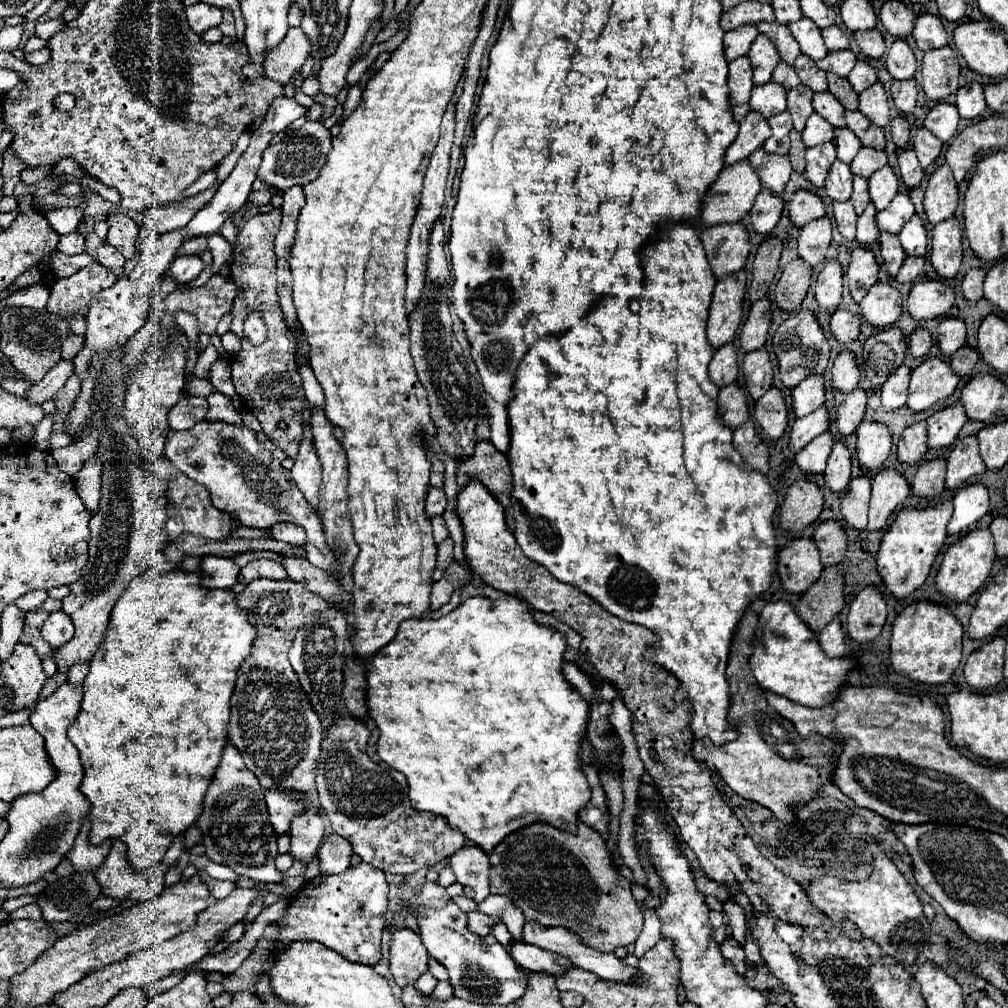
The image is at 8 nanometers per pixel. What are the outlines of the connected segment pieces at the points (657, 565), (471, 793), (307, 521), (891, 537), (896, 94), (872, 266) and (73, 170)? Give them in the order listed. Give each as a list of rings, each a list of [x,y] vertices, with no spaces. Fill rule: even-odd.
[[[674,223],[668,225],[666,229],[660,231],[660,237],[650,245],[650,247],[644,247],[640,255],[626,255],[624,261],[634,261],[634,263],[640,263],[644,267],[644,279],[642,279],[642,285],[628,285],[626,293],[620,295],[620,297],[604,297],[600,299],[600,303],[570,331],[566,331],[562,337],[554,337],[554,335],[542,335],[542,337],[536,337],[536,341],[530,345],[528,353],[524,355],[520,367],[518,367],[518,373],[516,373],[516,383],[514,383],[514,393],[516,397],[510,401],[510,407],[508,407],[508,417],[510,417],[510,451],[508,451],[508,461],[510,461],[510,469],[512,469],[512,475],[514,475],[514,495],[512,495],[512,515],[516,519],[516,527],[514,527],[514,535],[516,535],[516,541],[518,545],[522,547],[524,555],[540,565],[544,565],[558,581],[562,583],[568,583],[568,585],[574,585],[578,587],[580,591],[584,591],[586,595],[590,595],[594,601],[598,601],[602,605],[602,609],[610,611],[612,615],[624,619],[624,621],[630,621],[630,623],[638,623],[638,625],[644,625],[648,627],[650,631],[654,631],[658,637],[660,637],[660,647],[658,649],[652,649],[648,651],[648,659],[652,663],[660,663],[664,669],[668,669],[670,673],[676,675],[676,679],[680,681],[684,693],[690,697],[690,703],[692,703],[692,735],[694,739],[704,739],[708,737],[712,743],[716,745],[722,745],[722,743],[728,743],[728,741],[734,741],[738,737],[738,729],[734,725],[728,723],[728,711],[730,711],[730,687],[728,687],[728,681],[726,681],[726,665],[728,665],[728,653],[730,653],[730,643],[732,643],[732,637],[734,637],[734,631],[742,619],[742,615],[746,613],[746,609],[752,607],[752,603],[756,599],[760,599],[760,595],[764,591],[770,589],[772,585],[772,577],[774,577],[774,571],[776,571],[776,557],[778,557],[778,547],[776,547],[776,531],[774,531],[774,523],[772,523],[772,517],[774,517],[774,511],[778,507],[778,495],[776,495],[776,489],[770,485],[768,477],[760,471],[754,471],[750,469],[748,463],[744,463],[740,451],[736,451],[736,447],[732,445],[732,433],[734,429],[728,427],[720,413],[718,413],[718,387],[712,383],[710,375],[708,375],[708,363],[714,355],[714,349],[710,347],[708,339],[706,339],[706,319],[708,319],[708,307],[710,307],[710,299],[712,299],[712,291],[714,291],[714,285],[716,285],[716,277],[708,265],[708,259],[706,259],[706,253],[704,253],[704,247],[702,247],[702,241],[700,241],[700,231],[688,223]],[[630,303],[638,303],[638,311],[630,311]]]
[[[508,595],[504,599],[488,599],[488,597],[472,597],[466,599],[458,609],[444,615],[442,619],[408,619],[398,627],[396,637],[382,647],[372,661],[368,663],[368,709],[370,717],[380,729],[378,739],[378,757],[386,761],[396,771],[404,773],[408,779],[408,799],[416,811],[430,811],[448,819],[452,829],[458,829],[468,841],[472,841],[482,851],[490,853],[494,847],[510,833],[528,827],[530,823],[550,823],[558,829],[576,831],[578,813],[590,801],[590,785],[586,783],[586,775],[582,771],[582,763],[578,759],[582,735],[586,735],[586,723],[590,713],[590,703],[566,681],[562,673],[564,653],[568,649],[566,637],[550,627],[538,625],[528,611],[526,601],[516,595]]]
[[[202,421],[202,427],[190,431],[170,431],[166,439],[166,457],[184,475],[208,487],[214,507],[226,511],[244,527],[270,529],[274,523],[294,523],[306,531],[306,559],[324,569],[336,571],[338,561],[328,549],[322,533],[322,523],[314,507],[310,507],[298,491],[290,471],[256,439],[256,433],[246,425]]]
[[[942,501],[938,505],[928,507],[904,507],[886,535],[882,537],[878,551],[878,571],[888,587],[888,591],[896,597],[906,597],[916,591],[928,577],[932,563],[936,561],[944,541],[946,541],[946,523],[952,515],[952,501]]]
[[[914,79],[894,81],[890,93],[892,93],[892,99],[894,99],[896,109],[900,109],[906,115],[910,115],[914,111],[914,107],[916,107],[916,95],[918,95],[916,81]]]
[[[858,247],[852,251],[846,279],[850,285],[852,297],[856,301],[862,301],[862,297],[868,293],[868,289],[878,281],[878,271],[880,271],[880,265],[870,249]]]
[[[64,158],[62,159],[53,169],[54,170],[64,170],[64,173],[71,174],[76,177],[81,177],[84,172],[80,171],[82,170],[79,165],[72,159],[72,158]]]

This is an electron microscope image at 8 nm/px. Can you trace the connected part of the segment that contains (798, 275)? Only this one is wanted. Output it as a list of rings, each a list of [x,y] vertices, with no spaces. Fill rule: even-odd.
[[[800,257],[790,261],[782,269],[782,275],[780,275],[776,289],[774,289],[776,305],[782,309],[788,309],[788,311],[800,307],[802,299],[808,293],[810,277],[812,277],[812,267],[808,263],[802,263]]]

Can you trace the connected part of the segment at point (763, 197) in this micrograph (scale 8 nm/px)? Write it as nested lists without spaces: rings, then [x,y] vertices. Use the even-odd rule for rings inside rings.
[[[762,189],[750,211],[754,231],[770,235],[772,229],[778,225],[782,211],[784,211],[784,199],[780,195],[774,195],[770,189]]]

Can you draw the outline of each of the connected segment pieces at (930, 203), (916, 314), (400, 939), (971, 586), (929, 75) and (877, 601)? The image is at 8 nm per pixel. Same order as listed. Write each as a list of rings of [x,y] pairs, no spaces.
[[[946,163],[938,165],[932,173],[928,187],[926,187],[926,199],[924,209],[930,223],[940,223],[954,215],[958,207],[958,183]]]
[[[918,281],[908,295],[910,315],[918,321],[930,321],[946,315],[954,305],[954,289],[942,281]]]
[[[398,929],[392,933],[390,973],[400,987],[414,985],[416,979],[428,971],[428,951],[418,933],[412,929]]]
[[[974,529],[970,533],[966,533],[964,537],[960,537],[944,555],[940,571],[936,575],[936,589],[950,599],[956,601],[966,601],[972,593],[976,593],[982,583],[988,579],[992,563],[994,563],[994,539],[990,535],[990,529]]]
[[[952,47],[928,51],[922,59],[922,89],[928,99],[940,101],[958,89],[960,63]]]
[[[864,587],[850,605],[848,611],[848,635],[856,643],[874,639],[886,621],[886,601],[876,587]]]

